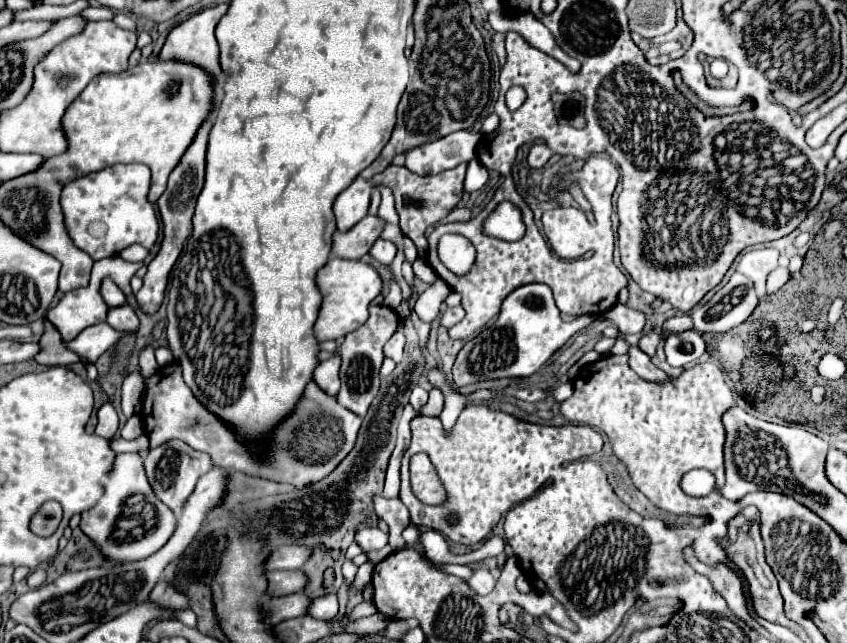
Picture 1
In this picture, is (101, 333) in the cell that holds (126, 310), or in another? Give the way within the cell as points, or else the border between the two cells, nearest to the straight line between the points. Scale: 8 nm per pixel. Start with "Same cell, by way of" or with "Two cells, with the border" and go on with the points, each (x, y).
Two cells, with the border (106, 322), (117, 331), (132, 333)

